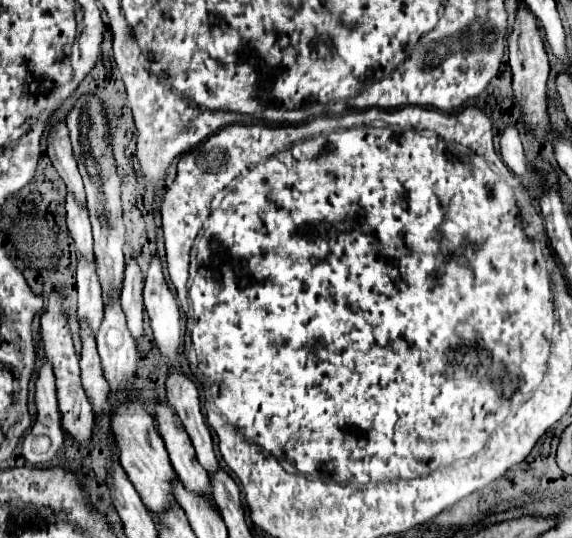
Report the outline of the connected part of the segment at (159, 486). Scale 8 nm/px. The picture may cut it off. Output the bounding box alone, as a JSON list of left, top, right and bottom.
[113,401,177,521]

